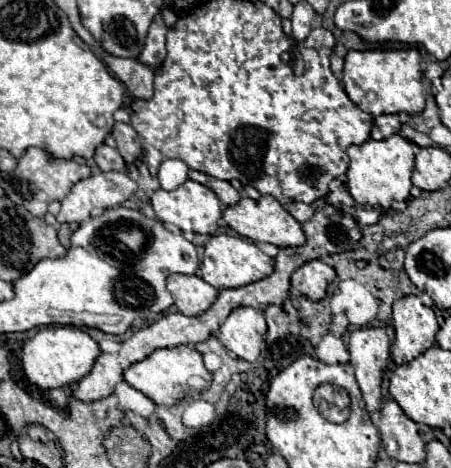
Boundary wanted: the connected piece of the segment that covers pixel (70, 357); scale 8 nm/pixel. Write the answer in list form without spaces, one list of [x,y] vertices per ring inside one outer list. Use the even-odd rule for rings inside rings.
[[[46,326],[40,328],[34,338],[24,342],[20,360],[26,378],[38,388],[50,390],[84,378],[92,370],[98,354],[100,354],[98,344],[84,330],[74,326]]]

